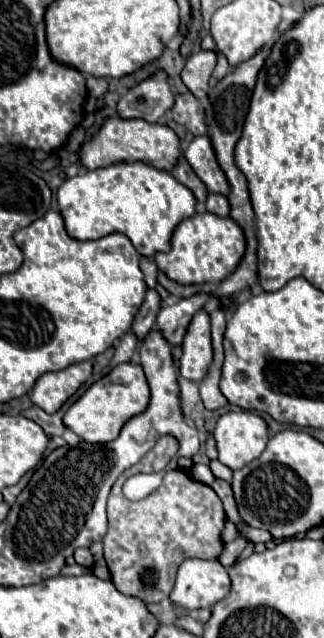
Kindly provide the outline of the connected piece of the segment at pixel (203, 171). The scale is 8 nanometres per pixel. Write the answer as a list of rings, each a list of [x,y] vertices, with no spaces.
[[[196,136],[188,148],[184,150],[184,158],[190,162],[190,166],[194,168],[194,172],[198,174],[198,178],[206,184],[208,192],[216,192],[216,194],[230,194],[230,184],[226,180],[224,170],[220,168],[212,142],[208,136]]]

